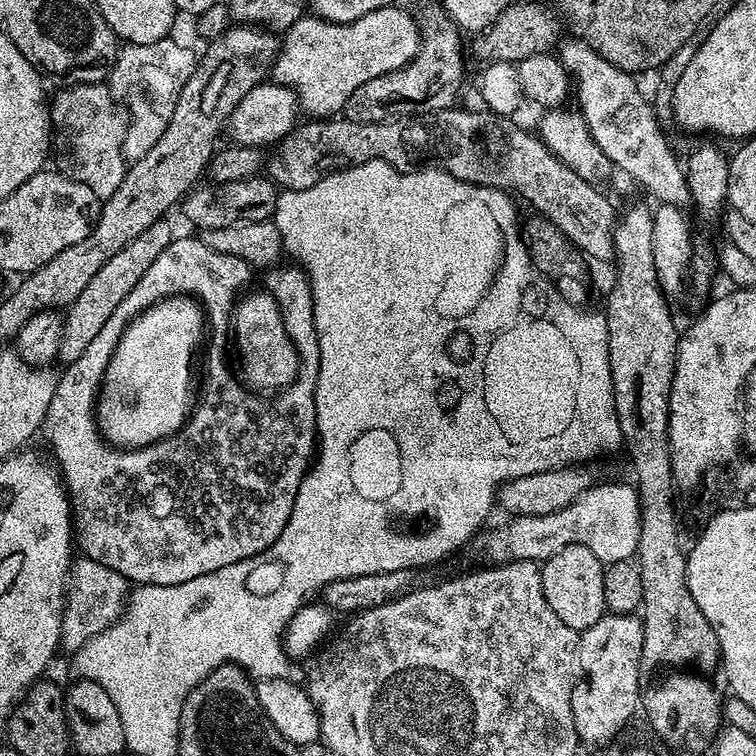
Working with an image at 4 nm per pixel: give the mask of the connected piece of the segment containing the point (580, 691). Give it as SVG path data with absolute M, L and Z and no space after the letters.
M605 614L594 626L580 633L578 653L579 671L584 671L584 685L572 689L572 709L574 726L579 743L608 744L628 724L628 719L636 712L636 703L640 700L640 672L644 659L644 625L639 615L614 616Z

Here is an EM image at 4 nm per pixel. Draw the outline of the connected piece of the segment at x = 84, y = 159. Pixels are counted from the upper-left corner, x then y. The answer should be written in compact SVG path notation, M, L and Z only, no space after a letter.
M107 83L75 84L73 88L60 88L56 97L50 100L50 119L54 137L55 167L74 182L90 186L101 202L108 200L122 186L122 178L128 172L129 165L124 159L124 135L128 129L129 115L112 95Z

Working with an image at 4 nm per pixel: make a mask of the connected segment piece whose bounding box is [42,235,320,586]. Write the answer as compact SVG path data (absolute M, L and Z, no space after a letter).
M195 235L184 236L181 240L180 237L172 239L170 246L154 258L150 270L142 274L138 286L122 298L121 304L114 310L116 316L110 314L112 320L106 318L102 330L98 330L98 335L90 341L90 346L86 346L85 352L67 364L64 373L61 371L56 377L54 398L50 398L42 432L52 443L55 463L70 501L75 543L85 557L117 571L133 585L174 586L256 556L279 538L294 510L298 490L318 452L316 383L320 373L320 351L308 273L296 266L282 267L273 267L267 273L266 288L276 300L286 334L293 340L300 356L300 372L297 374L300 384L296 384L284 400L264 404L264 400L257 396L244 396L244 392L240 392L241 381L233 375L224 386L210 386L211 392L201 391L198 403L193 407L192 415L184 421L183 428L164 440L147 444L145 448L125 450L109 446L100 435L100 429L96 427L96 401L100 385L104 383L104 371L114 354L116 343L133 318L166 296L179 296L176 288L204 288L204 298L199 302L201 305L208 300L208 296L212 296L212 300L220 296L220 304L224 304L224 300L236 304L237 291L248 280L250 267L247 262L212 250Z

